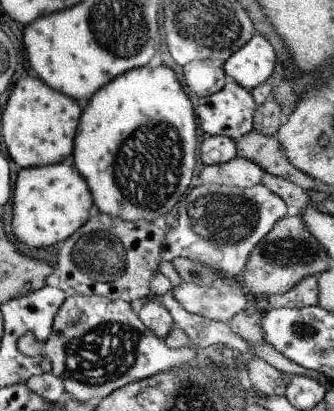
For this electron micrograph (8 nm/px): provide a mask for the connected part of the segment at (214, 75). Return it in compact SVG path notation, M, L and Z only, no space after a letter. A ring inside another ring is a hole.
M213 60L189 62L183 66L183 74L184 84L200 97L216 94L228 81L222 63Z

